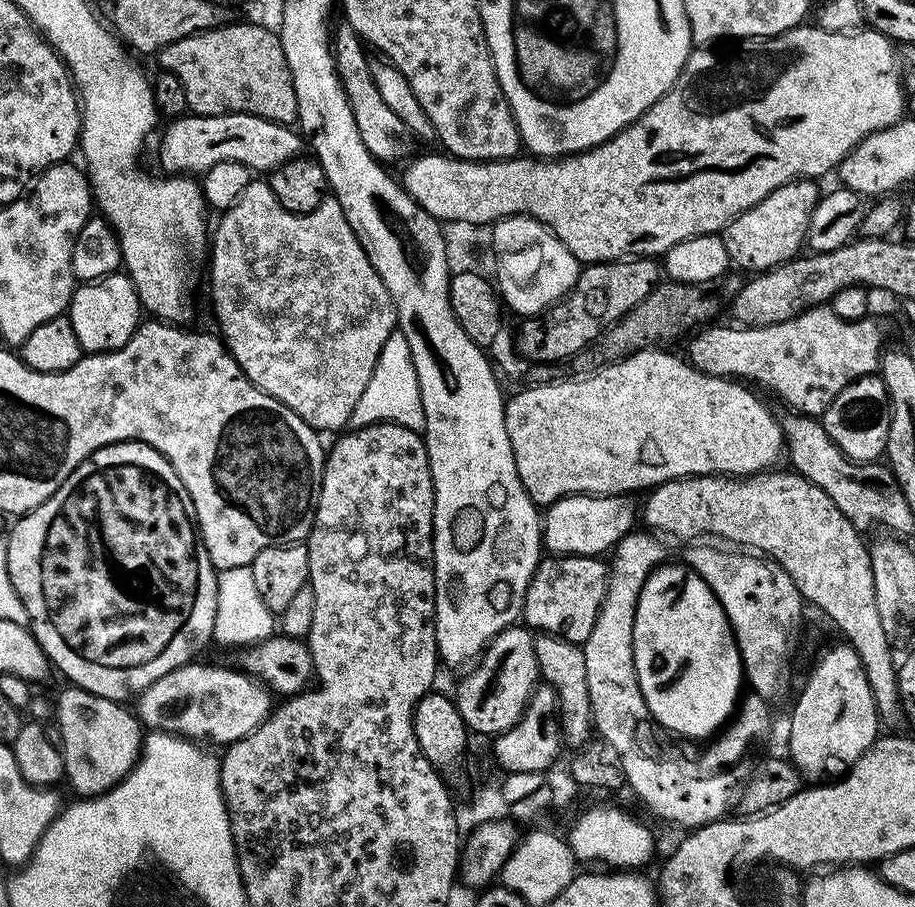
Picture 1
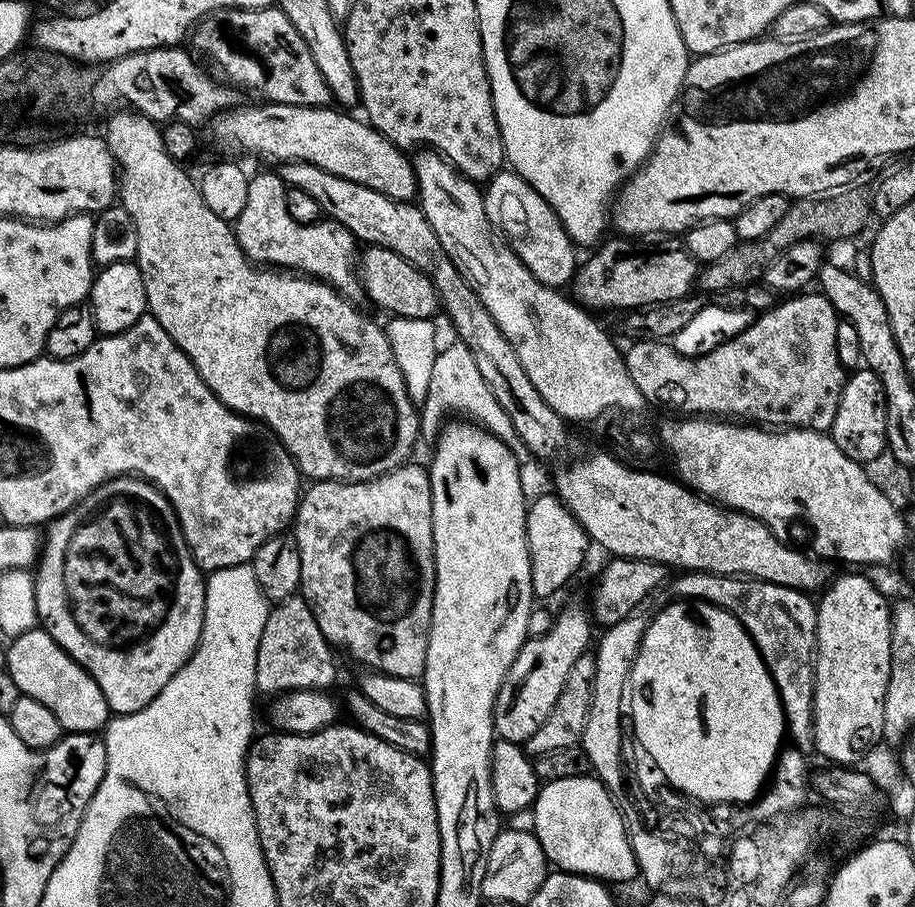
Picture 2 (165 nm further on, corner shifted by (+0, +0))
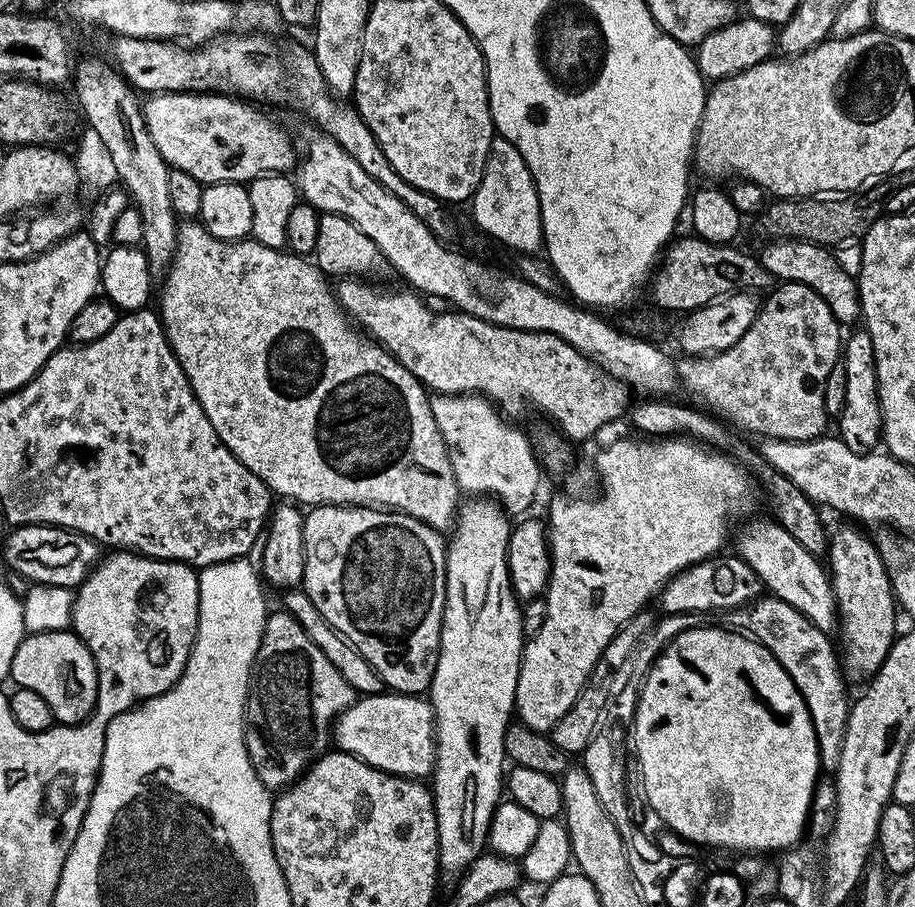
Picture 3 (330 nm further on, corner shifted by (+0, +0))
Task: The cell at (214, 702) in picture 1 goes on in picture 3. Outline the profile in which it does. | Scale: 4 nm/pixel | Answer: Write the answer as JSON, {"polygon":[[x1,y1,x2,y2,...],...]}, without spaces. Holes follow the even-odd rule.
{"polygon":[[385,690,375,696,360,696,342,715,336,717,334,744,341,752,349,752,375,768,395,776,428,778,436,763,436,737,431,703,423,695]]}

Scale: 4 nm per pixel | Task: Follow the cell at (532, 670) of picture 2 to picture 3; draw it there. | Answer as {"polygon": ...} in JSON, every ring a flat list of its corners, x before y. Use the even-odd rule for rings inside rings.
{"polygon":[[636,438,640,440,616,440,613,444,608,444,596,456,596,476,600,479,600,489,597,492,560,492,548,504,548,516,546,515,546,531,548,533,548,551,552,553,552,569,550,570,550,579,548,579,548,587,546,595,543,597,546,602,546,622,542,622,542,630,538,630,538,634,534,634,525,643,524,653,520,656,520,669,518,670,518,686,516,687,516,706,515,715,518,717,519,723,530,726,530,730,538,730,545,734,551,733,552,727,558,722,558,718,562,718,562,714,566,714,566,710,570,710,570,706,574,706,574,702,578,698,578,694,584,689,585,682,592,677,594,666,598,662,598,658,602,654,602,650,606,650,606,646,610,646,610,638,614,638,614,634,618,634,618,630,622,630,629,620,634,619,639,612,645,611,649,607,648,599,655,597,667,584,669,578,676,576,682,570,686,570,691,564,700,564,704,560,711,560,713,556,721,551,720,548,728,540,728,523,731,522,732,516,736,516,739,512,748,512,756,504,756,492,758,496,758,488,754,483,754,477,739,459,728,457,729,453,724,450,709,450,705,445,691,438]]}

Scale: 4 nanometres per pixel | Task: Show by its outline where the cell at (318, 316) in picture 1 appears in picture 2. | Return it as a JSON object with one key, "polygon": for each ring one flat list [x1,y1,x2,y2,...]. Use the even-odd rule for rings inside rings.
{"polygon":[[275,171,253,175,246,190,246,207,234,221,238,246,248,259,260,266,275,266,297,274,320,280,347,298,356,302,361,299,362,285,358,271,358,241,335,220,321,219,314,224,299,224,290,218,286,210,286,185]]}

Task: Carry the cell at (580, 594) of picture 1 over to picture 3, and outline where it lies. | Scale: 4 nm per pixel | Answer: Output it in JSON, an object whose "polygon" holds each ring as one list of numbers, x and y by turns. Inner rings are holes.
{"polygon":[[717,554,711,560,691,564,686,570,669,578,664,589,658,593,661,608,659,611,670,616,687,612,719,614,728,612,732,608,743,608,745,604,759,600,762,595,762,585,758,574,750,570,748,563,739,554,724,555]]}

